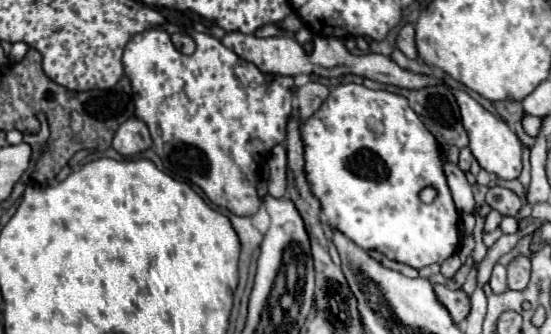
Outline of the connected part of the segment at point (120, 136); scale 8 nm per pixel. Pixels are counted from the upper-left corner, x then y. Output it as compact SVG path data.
M130 118L130 120L126 120L126 124L120 124L120 128L116 130L112 146L118 154L130 156L130 154L148 150L152 146L152 138L142 120Z

